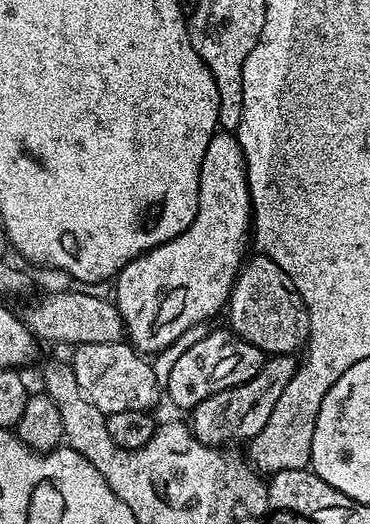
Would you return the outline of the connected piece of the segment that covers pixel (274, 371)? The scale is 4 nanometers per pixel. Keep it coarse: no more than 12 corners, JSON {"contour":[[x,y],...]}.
{"contour":[[271,355],[190,414],[198,441],[247,443],[269,423],[296,358]]}

